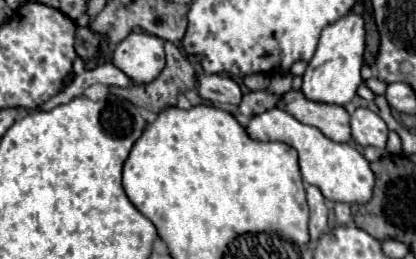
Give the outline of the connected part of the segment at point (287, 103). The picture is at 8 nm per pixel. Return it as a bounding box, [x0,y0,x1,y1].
[280,90,350,142]

